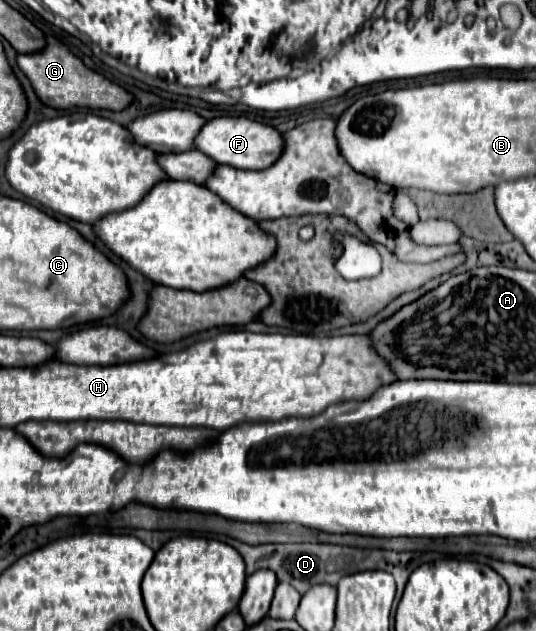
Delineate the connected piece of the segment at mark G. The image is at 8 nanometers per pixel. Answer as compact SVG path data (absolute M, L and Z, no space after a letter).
M46 36L46 48L32 54L16 56L18 68L30 80L36 96L50 108L68 110L68 108L106 108L106 110L122 110L132 102L132 96L120 86L112 84L104 76L88 70L70 50L52 36Z

